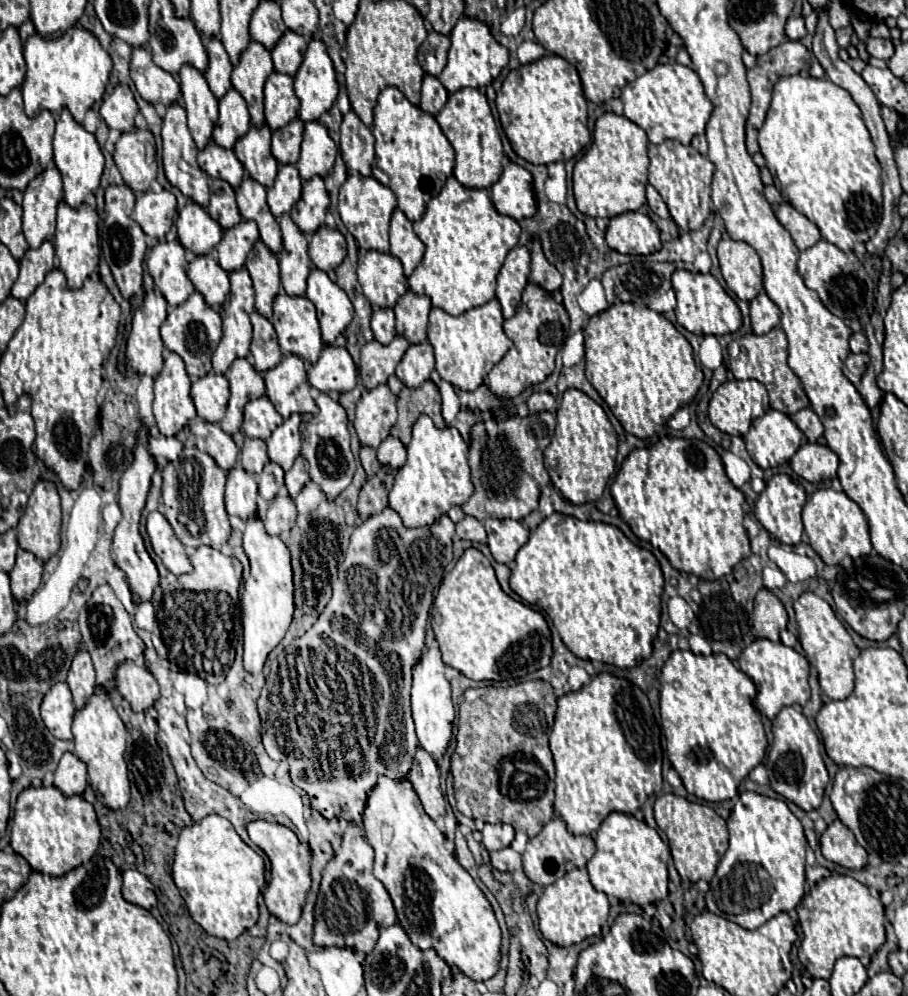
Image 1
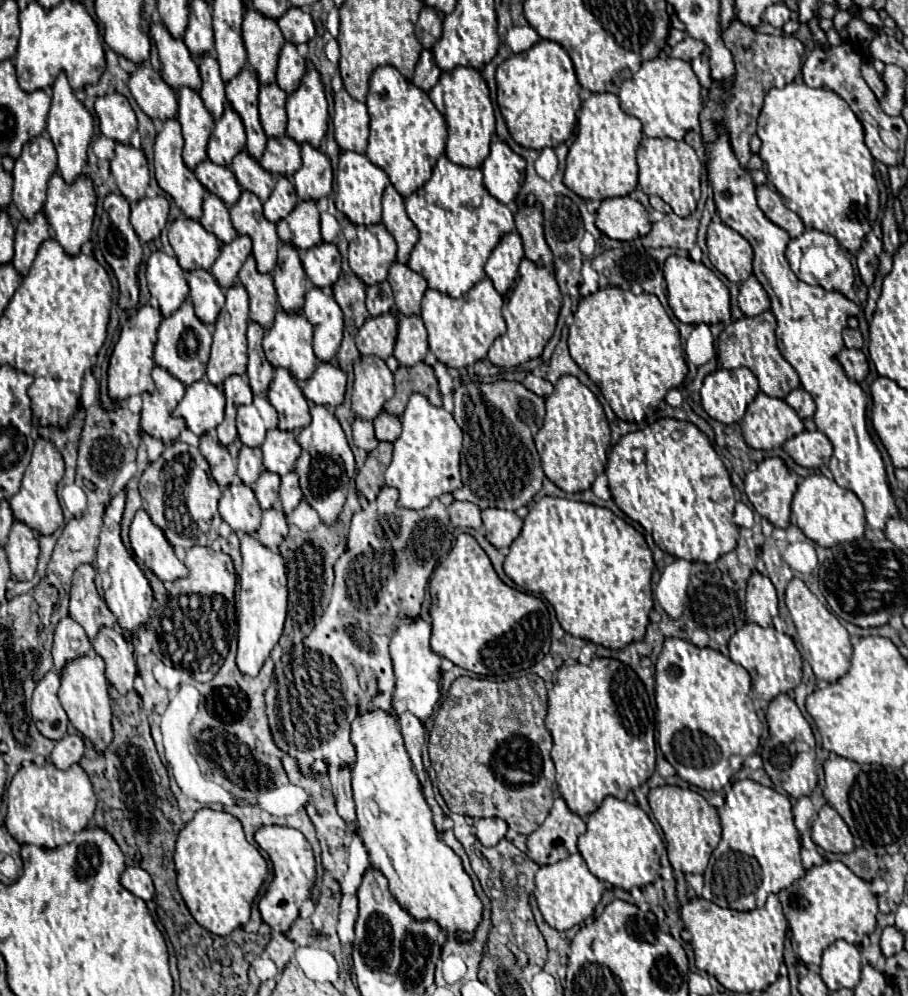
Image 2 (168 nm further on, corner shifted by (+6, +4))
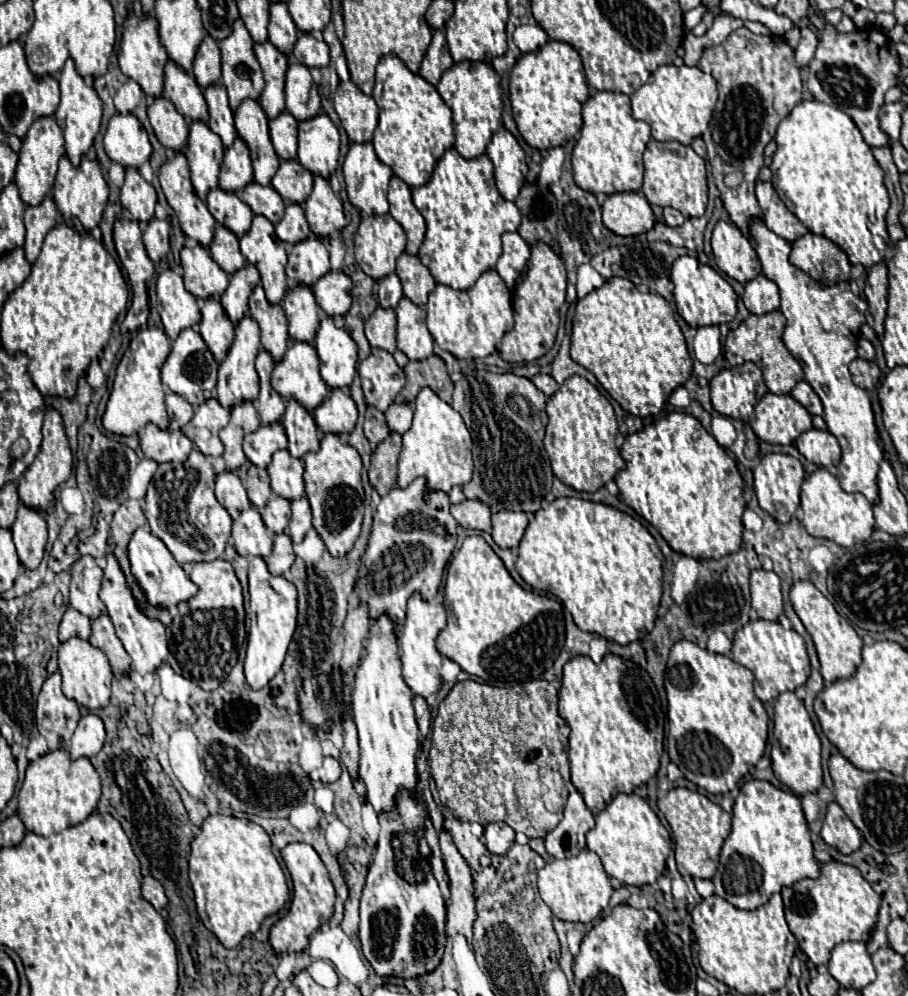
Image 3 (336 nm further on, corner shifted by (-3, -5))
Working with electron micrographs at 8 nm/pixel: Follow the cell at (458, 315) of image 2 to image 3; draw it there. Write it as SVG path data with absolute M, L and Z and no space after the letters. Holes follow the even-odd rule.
M486 271L474 287L466 291L454 291L446 285L436 285L426 303L428 313L428 331L434 341L456 359L484 359L492 355L504 333L514 327L514 311L512 311L512 295L506 289L504 281L496 271Z

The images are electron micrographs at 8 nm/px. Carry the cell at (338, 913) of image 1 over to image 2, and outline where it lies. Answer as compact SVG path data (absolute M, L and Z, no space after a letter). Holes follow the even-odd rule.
M341 766L337 772L337 810L345 822L355 822L355 806L351 794L351 768Z

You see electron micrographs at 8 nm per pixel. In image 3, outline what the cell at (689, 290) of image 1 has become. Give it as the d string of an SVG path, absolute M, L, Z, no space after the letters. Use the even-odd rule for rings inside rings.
M684 255L674 261L670 279L674 283L676 309L690 327L722 325L736 317L736 293L712 267L702 265L698 259Z

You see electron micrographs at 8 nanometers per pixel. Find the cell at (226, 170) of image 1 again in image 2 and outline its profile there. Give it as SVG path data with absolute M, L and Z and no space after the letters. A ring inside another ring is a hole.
M205 160L195 168L195 176L203 188L207 188L211 194L217 194L227 206L233 206L233 202L237 202L241 196L241 186L237 184L233 172L225 166Z

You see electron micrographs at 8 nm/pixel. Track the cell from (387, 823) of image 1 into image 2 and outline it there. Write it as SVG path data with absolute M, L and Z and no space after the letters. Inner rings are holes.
M385 710L359 712L351 726L351 744L355 748L353 796L357 810L357 824L363 844L369 852L369 860L373 862L375 868L379 868L385 874L393 896L413 918L417 920L431 918L439 926L443 926L445 932L455 932L465 938L471 938L473 930L481 920L483 904L475 896L471 878L463 870L461 858L437 836L431 810L423 798L417 774L413 774L413 762L405 750L397 716Z

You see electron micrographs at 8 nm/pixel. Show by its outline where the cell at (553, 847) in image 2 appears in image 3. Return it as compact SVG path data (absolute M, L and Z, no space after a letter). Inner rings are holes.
M574 789L568 797L564 817L554 831L546 835L546 851L554 859L566 859L586 849L584 835L594 827L594 815L584 805L582 797Z

